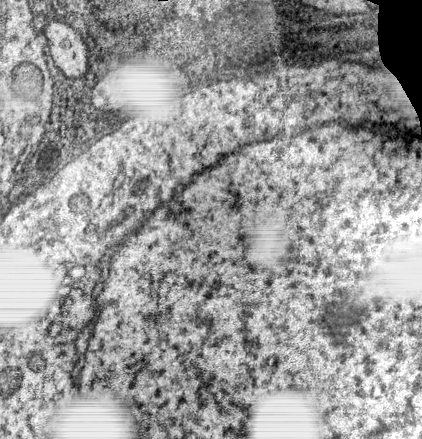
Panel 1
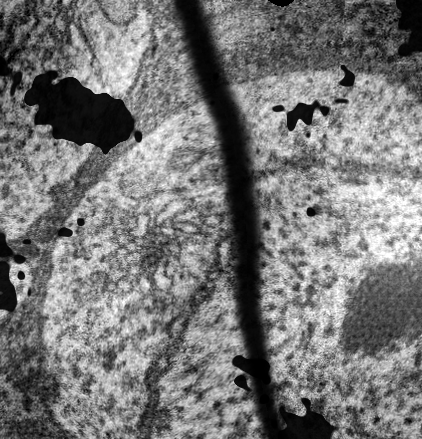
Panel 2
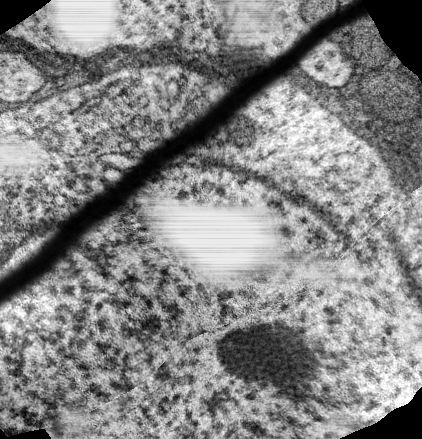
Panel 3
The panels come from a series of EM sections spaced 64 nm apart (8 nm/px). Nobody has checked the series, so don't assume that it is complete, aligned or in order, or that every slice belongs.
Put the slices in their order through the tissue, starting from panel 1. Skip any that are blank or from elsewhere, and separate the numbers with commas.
1, 3, 2

